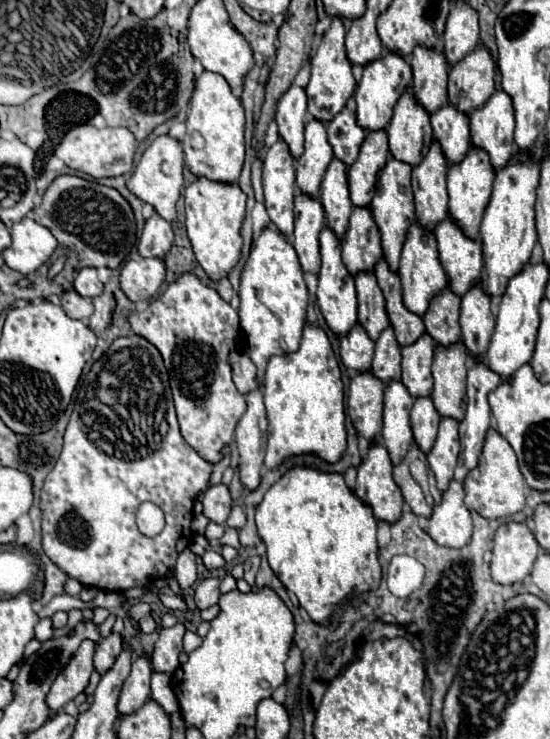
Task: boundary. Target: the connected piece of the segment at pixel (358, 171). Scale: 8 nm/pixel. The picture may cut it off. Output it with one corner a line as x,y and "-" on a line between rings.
385,130
367,132
359,158
347,172
353,206
359,206
359,208
369,206
377,184
377,174
387,160
389,160
389,144
387,144

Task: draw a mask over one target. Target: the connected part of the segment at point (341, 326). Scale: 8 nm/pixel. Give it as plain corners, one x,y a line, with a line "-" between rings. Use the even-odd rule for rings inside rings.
325,228
319,236
319,252
321,252
321,270
319,270
319,288
317,288
317,304
321,308
321,314
327,322
327,326
337,334
345,336
349,330
357,324
357,292
353,284
353,276
347,272
341,252
339,252
339,240
337,236

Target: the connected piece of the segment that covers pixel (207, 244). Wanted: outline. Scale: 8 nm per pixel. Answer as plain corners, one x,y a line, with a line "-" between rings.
197,178
185,188
185,226
193,244
193,252
207,276
217,282
229,276
241,258
241,224
245,218
245,200
237,184
221,184
207,178

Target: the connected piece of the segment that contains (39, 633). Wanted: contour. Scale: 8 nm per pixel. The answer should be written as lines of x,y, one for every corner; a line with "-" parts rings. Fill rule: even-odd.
41,618
41,622
35,626
35,638
39,642
45,642
53,636
53,626
51,626
51,620
49,618

